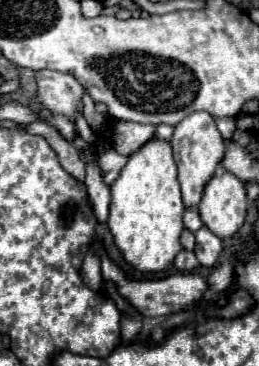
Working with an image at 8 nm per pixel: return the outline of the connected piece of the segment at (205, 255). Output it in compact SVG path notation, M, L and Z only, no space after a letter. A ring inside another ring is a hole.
M200 227L196 233L196 247L194 247L194 253L200 261L200 265L204 267L212 267L222 251L222 239L218 235L214 235L210 229L206 227Z

